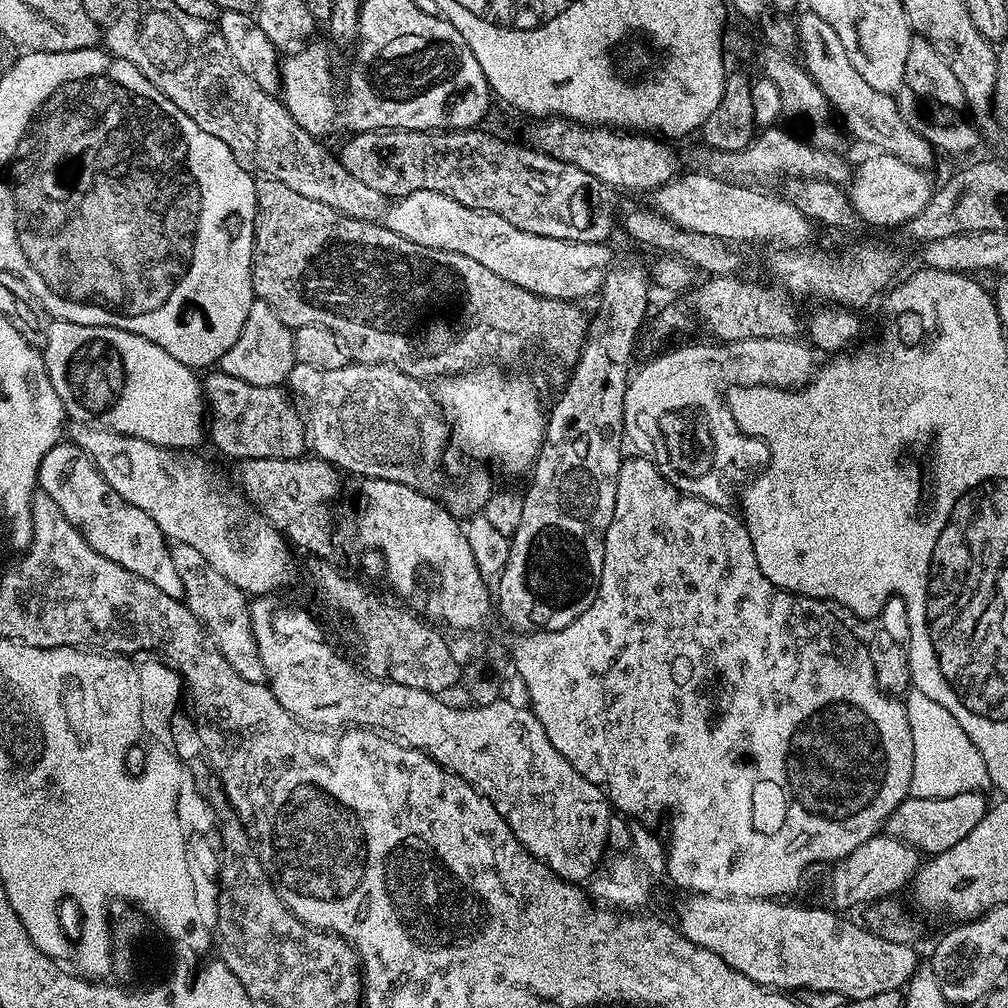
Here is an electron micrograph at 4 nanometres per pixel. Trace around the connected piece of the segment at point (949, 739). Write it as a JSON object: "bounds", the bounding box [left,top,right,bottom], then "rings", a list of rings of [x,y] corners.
{"bounds":[903,690,989,798],"rings":[[[915,690],[903,697],[904,709],[910,718],[910,734],[914,738],[914,774],[910,795],[914,798],[950,798],[954,794],[978,792],[989,787],[986,762],[978,754],[978,746],[966,738],[966,730],[958,726],[954,714],[946,706],[938,706],[934,698]]]}

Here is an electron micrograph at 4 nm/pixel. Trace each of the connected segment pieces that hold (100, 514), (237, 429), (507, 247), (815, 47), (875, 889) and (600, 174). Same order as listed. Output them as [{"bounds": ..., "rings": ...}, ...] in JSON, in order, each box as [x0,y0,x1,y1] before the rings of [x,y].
[{"bounds":[36,442,183,600],"rings":[[[71,442],[54,445],[46,458],[42,458],[36,479],[39,491],[54,498],[58,510],[66,514],[66,518],[79,530],[82,538],[86,538],[86,542],[98,550],[98,554],[110,558],[110,562],[118,562],[118,566],[126,566],[130,574],[138,574],[138,578],[154,582],[162,594],[183,600],[182,578],[178,578],[172,549],[162,530],[158,530],[154,518],[150,518],[146,510],[130,506],[126,498],[119,496],[78,445]]]},{"bounds":[202,370,307,462],"rings":[[[219,370],[209,371],[202,380],[208,413],[208,438],[236,462],[258,458],[299,459],[307,449],[303,415],[294,409],[287,389],[253,386]]]},{"bounds":[382,190,610,302],"rings":[[[414,190],[399,197],[387,205],[382,220],[394,234],[410,238],[410,242],[418,242],[418,246],[466,254],[466,258],[474,258],[474,262],[494,270],[498,278],[506,278],[506,282],[514,282],[514,286],[522,286],[551,300],[580,302],[583,296],[595,297],[600,290],[602,273],[610,264],[600,253],[599,244],[546,238],[518,230],[518,226],[510,226],[506,218],[490,214],[490,210],[462,206],[462,202],[454,202],[454,198],[446,194],[438,194],[438,190]]]},{"bounds":[797,10,937,169],"rings":[[[811,10],[801,11],[798,16],[797,34],[798,52],[800,56],[804,55],[804,68],[814,78],[818,90],[826,94],[833,113],[839,119],[840,116],[844,119],[843,127],[849,133],[852,131],[862,143],[873,144],[876,147],[873,149],[881,153],[898,158],[915,168],[931,169],[930,166],[937,156],[932,143],[917,128],[912,127],[911,119],[907,115],[904,117],[900,113],[895,95],[874,90],[874,86],[870,86],[870,82],[866,82],[866,78],[862,78],[858,70],[854,70],[850,58],[846,58],[846,46],[842,46],[842,38],[834,34],[830,22],[826,22],[826,18],[818,18],[818,14]]]},{"bounds":[828,834,922,910],"rings":[[[887,834],[871,836],[858,850],[849,856],[844,856],[835,865],[836,868],[828,876],[828,896],[831,907],[836,910],[852,908],[859,900],[867,896],[871,898],[892,898],[899,888],[911,885],[915,875],[920,870],[922,856],[915,848],[904,844],[898,838]]]},{"bounds":[526,118,682,193],"rings":[[[540,118],[529,124],[532,125],[526,140],[531,147],[562,162],[570,162],[586,170],[586,174],[594,174],[594,178],[613,190],[655,193],[681,171],[680,166],[682,168],[681,153],[652,134],[629,134],[624,130],[574,124],[559,118]]]}]

